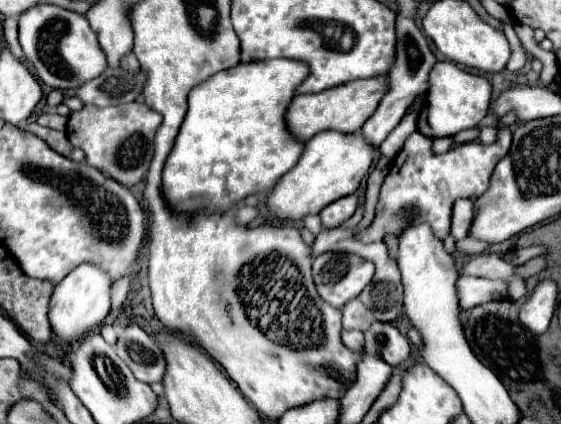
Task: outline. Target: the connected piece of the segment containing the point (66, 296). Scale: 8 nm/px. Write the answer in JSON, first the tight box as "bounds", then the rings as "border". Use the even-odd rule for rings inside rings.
{"bounds":[48,264,112,344],"border":[[[80,264],[60,284],[54,286],[48,318],[58,344],[70,344],[104,322],[110,312],[110,284],[112,282],[104,270],[98,270],[92,264]]]}

